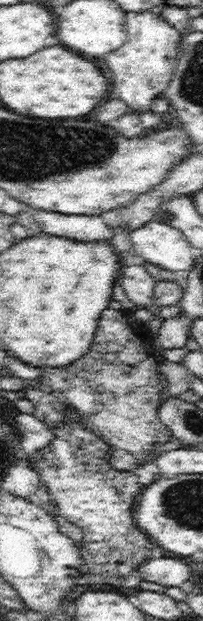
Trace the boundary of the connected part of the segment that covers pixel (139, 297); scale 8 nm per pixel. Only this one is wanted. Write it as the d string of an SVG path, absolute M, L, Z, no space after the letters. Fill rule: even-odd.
M133 264L122 271L122 287L138 308L154 304L155 280L142 264Z

